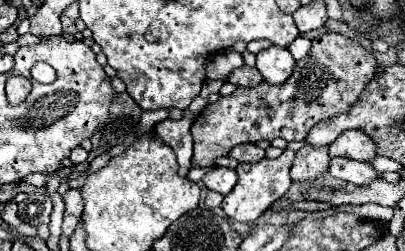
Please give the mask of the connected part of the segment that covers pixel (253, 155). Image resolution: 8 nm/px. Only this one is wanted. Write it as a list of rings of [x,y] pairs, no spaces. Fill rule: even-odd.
[[[240,144],[236,148],[232,148],[230,158],[238,160],[238,162],[258,162],[266,156],[266,152],[262,148],[258,148],[256,144]]]

